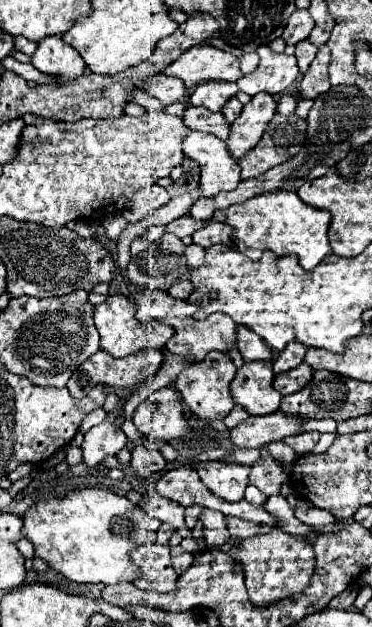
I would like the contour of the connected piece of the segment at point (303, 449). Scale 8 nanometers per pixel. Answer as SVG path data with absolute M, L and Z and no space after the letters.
M303 432L303 434L295 434L295 436L287 436L283 442L287 446L291 446L297 454L309 454L309 452L313 452L313 448L319 442L319 432Z

